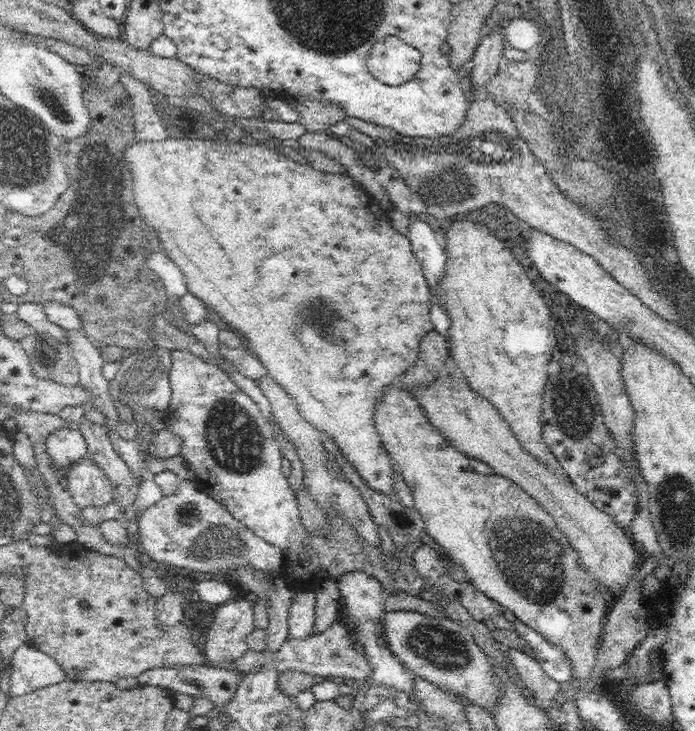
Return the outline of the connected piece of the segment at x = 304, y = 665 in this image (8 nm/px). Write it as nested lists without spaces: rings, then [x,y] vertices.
[[[340,616],[328,630],[316,635],[310,634],[303,639],[289,637],[275,653],[256,652],[249,648],[239,659],[235,660],[233,668],[241,673],[246,673],[269,664],[279,673],[286,672],[286,670],[298,670],[313,675],[333,677],[336,680],[342,678],[358,680],[359,683],[362,683],[362,680],[367,680],[372,674],[372,663],[368,661],[368,655],[361,655],[352,647],[353,636],[353,629]]]

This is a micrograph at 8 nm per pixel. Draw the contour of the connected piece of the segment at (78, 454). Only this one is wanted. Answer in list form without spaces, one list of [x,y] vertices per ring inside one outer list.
[[[60,428],[46,438],[45,448],[55,469],[71,466],[88,454],[78,428]]]

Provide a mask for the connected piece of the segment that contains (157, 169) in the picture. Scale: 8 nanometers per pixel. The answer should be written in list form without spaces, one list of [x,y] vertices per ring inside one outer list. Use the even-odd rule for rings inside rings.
[[[168,139],[162,140],[162,142],[160,142],[160,140],[147,142],[136,141],[135,143],[129,141],[123,148],[123,155],[125,161],[128,162],[128,168],[131,172],[134,191],[133,197],[135,198],[139,214],[145,219],[146,224],[157,232],[158,237],[160,237],[162,252],[166,254],[166,256],[170,257],[170,260],[174,261],[176,266],[178,266],[182,271],[182,274],[184,274],[188,292],[198,297],[207,307],[210,306],[209,310],[223,324],[223,326],[227,328],[234,328],[236,331],[240,331],[242,333],[242,337],[246,340],[245,346],[254,355],[258,356],[263,366],[267,369],[270,377],[282,386],[282,390],[284,390],[284,392],[296,399],[301,416],[305,420],[308,420],[310,425],[318,428],[323,433],[332,436],[332,439],[336,442],[335,446],[355,467],[355,471],[360,474],[360,477],[367,483],[369,489],[384,493],[389,497],[394,497],[394,475],[396,470],[394,470],[392,460],[383,447],[378,432],[375,430],[374,408],[376,408],[376,404],[380,402],[380,398],[385,398],[385,390],[396,376],[404,374],[405,370],[415,363],[419,353],[420,343],[424,336],[428,334],[428,331],[433,329],[432,321],[430,321],[430,304],[432,304],[430,287],[428,287],[428,282],[426,282],[426,277],[424,277],[424,271],[422,271],[420,262],[416,260],[416,256],[414,256],[414,254],[412,254],[412,250],[410,250],[411,242],[408,242],[409,238],[406,238],[406,235],[403,235],[392,228],[389,213],[386,212],[380,204],[378,204],[374,195],[368,193],[366,189],[364,189],[364,187],[362,187],[362,185],[355,181],[350,175],[338,173],[326,174],[319,170],[314,170],[314,168],[310,168],[310,165],[308,164],[304,164],[304,166],[302,166],[302,164],[296,164],[295,160],[292,160],[285,152],[280,152],[278,148],[276,150],[272,150],[270,146],[262,146],[262,144],[255,144],[254,142],[246,145],[238,139],[234,139],[232,141],[232,150],[176,150],[176,148],[174,148],[174,139]],[[278,170],[288,170],[288,176],[292,176],[292,180],[288,180],[288,182],[292,182],[292,186],[278,186]]]

